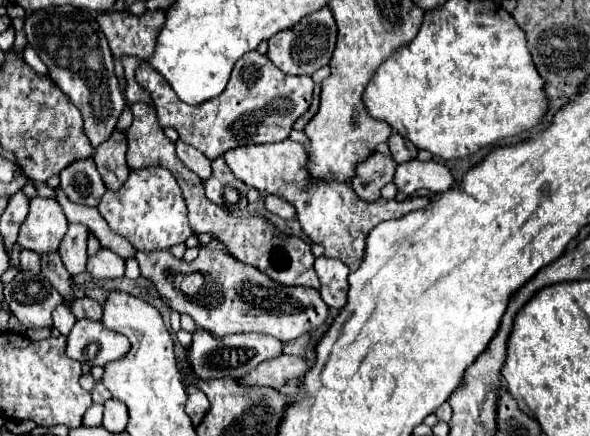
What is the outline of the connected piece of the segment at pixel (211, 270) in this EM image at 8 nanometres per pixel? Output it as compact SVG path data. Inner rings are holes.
M200 248L200 254L192 262L180 262L168 250L162 252L136 252L134 256L140 264L142 276L150 278L162 300L182 314L190 314L198 328L214 332L216 336L240 334L240 332L258 332L270 334L282 342L290 342L302 334L312 332L314 328L322 326L328 318L328 306L324 304L322 296L314 288L306 286L284 286L236 260L230 252L218 248ZM200 272L204 276L202 288L192 294L184 296L180 290L180 282L190 274Z

